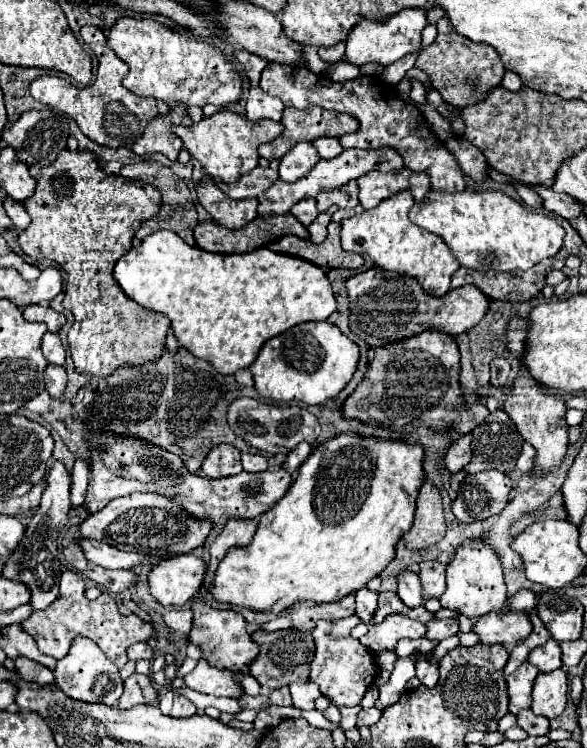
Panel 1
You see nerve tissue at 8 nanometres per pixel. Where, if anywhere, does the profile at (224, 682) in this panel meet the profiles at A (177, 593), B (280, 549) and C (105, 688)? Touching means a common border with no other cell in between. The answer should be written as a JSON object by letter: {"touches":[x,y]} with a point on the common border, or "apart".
{"A":"apart","B":"apart","C":"apart"}

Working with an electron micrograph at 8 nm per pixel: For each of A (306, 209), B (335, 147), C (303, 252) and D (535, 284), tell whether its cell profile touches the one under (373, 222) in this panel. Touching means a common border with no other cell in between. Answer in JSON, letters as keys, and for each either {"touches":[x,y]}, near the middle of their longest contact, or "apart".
{"A":"apart","B":"apart","C":{"touches":[341,246]},"D":{"touches":[452,277]}}

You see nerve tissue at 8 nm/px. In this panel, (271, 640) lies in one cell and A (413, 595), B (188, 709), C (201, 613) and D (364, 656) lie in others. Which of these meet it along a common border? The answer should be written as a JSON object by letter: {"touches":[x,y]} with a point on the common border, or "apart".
{"A":"apart","B":"apart","C":{"touches":[257,654]},"D":{"touches":[313,656]}}

